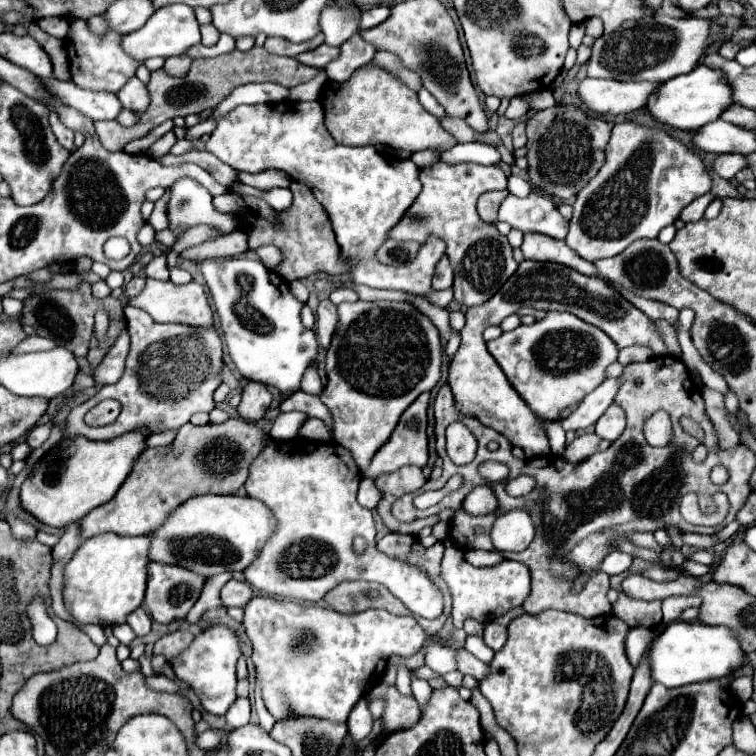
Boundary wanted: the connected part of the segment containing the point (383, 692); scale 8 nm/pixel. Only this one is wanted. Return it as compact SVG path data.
M373 688L367 696L369 700L381 698L385 702L385 710L381 716L383 734L405 730L417 724L419 706L413 696L403 696L397 692L397 688Z

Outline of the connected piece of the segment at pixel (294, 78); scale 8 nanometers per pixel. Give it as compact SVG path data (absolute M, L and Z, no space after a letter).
M253 46L247 52L241 50L231 50L223 56L217 58L199 58L193 60L189 74L183 78L171 78L167 76L163 70L151 72L151 80L147 84L149 94L151 94L151 104L149 108L139 114L139 122L135 126L121 126L117 120L111 122L95 122L95 132L97 136L101 136L101 144L111 150L111 152L119 152L123 150L123 146L131 140L143 138L149 130L153 130L155 126L159 126L161 122L175 118L175 116L189 116L189 114L199 114L203 110L213 110L221 100L225 100L233 88L241 86L241 84L249 84L249 82L277 82L283 84L287 88L293 88L301 82L311 80L317 74L315 68L303 66L299 62L293 62L293 58L285 58L285 56L275 56L275 54L267 54L267 50L263 50L261 46Z

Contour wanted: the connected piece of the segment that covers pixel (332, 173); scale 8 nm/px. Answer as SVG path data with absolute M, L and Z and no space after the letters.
M287 100L281 104L237 106L217 122L217 128L207 142L199 138L183 138L177 140L169 152L179 156L187 150L211 152L239 172L257 174L271 168L283 170L291 180L309 186L317 202L327 210L343 254L355 262L349 272L353 282L367 284L371 288L411 292L441 308L453 300L452 288L437 292L432 286L436 264L446 249L441 239L435 236L429 238L420 247L414 261L403 266L379 264L375 260L375 250L385 242L387 232L399 222L413 198L419 196L419 168L411 160L379 154L373 146L349 148L337 144L323 124L323 106L319 102Z

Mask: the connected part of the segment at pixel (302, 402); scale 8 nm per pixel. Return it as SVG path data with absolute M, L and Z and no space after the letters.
M295 392L291 396L287 396L283 402L281 402L281 410L283 412L289 412L289 410L299 410L299 412L305 412L307 416L313 416L313 418L319 418L323 422L327 422L327 426L331 428L331 414L327 410L327 406L317 398L317 396L311 396L311 394L305 394L305 392Z

